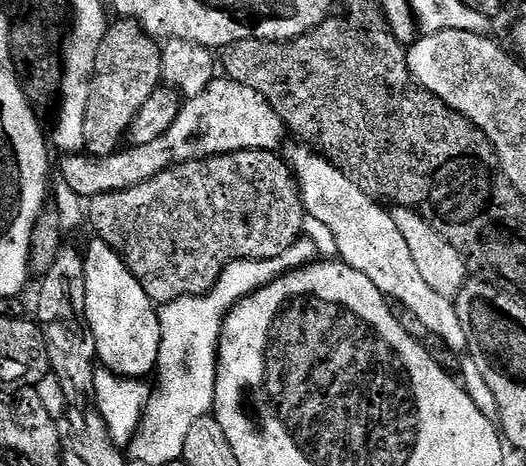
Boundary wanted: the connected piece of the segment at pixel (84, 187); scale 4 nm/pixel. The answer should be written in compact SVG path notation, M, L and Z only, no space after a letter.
M215 78L198 97L183 103L176 122L172 122L161 136L148 142L148 146L127 147L115 152L112 158L95 158L89 154L70 156L62 164L62 176L76 195L93 198L140 186L174 164L223 156L229 152L278 150L285 136L288 136L285 122L266 99L252 90L252 86L244 86L229 78Z

